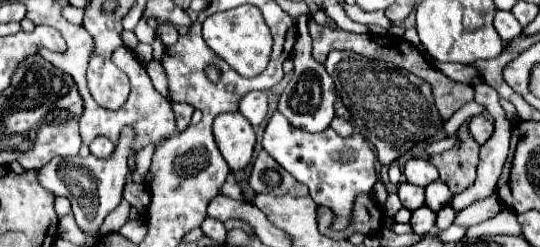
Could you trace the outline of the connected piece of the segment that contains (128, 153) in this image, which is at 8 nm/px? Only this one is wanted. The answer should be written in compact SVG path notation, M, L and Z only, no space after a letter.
M124 127L122 135L116 143L116 149L110 157L98 159L94 155L88 157L58 157L52 159L48 165L36 171L40 185L50 191L56 197L66 197L72 203L72 211L76 217L76 223L84 231L98 231L104 217L118 207L122 201L122 191L126 185L126 179L130 175L128 159L134 155L134 131L132 127Z

